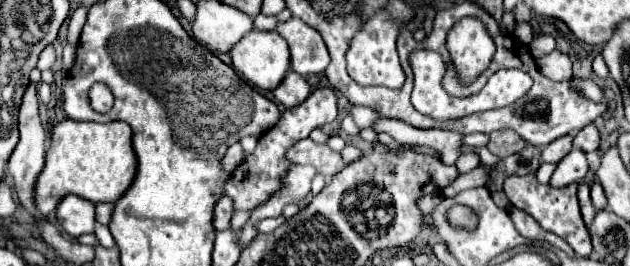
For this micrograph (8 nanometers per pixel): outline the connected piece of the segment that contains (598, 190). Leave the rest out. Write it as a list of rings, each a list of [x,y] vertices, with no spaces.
[[[594,181],[594,183],[590,185],[590,189],[592,189],[592,203],[594,203],[594,207],[596,207],[596,209],[606,209],[608,205],[606,205],[606,197],[604,197],[602,185],[600,185],[598,181]]]

